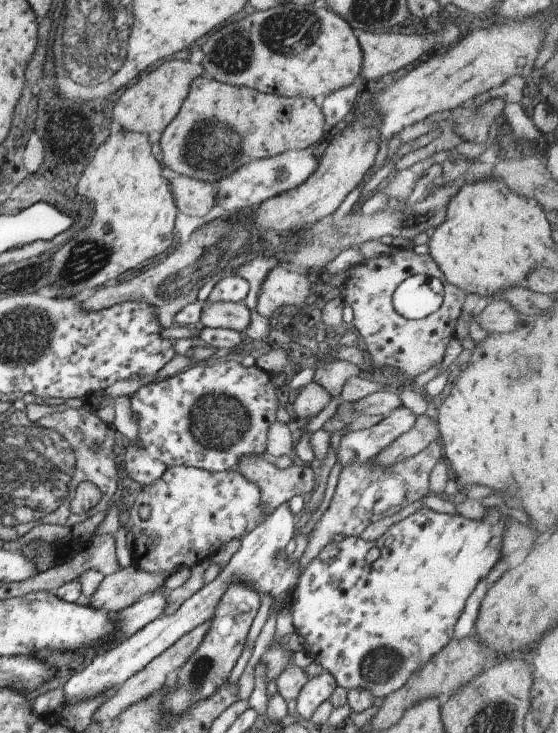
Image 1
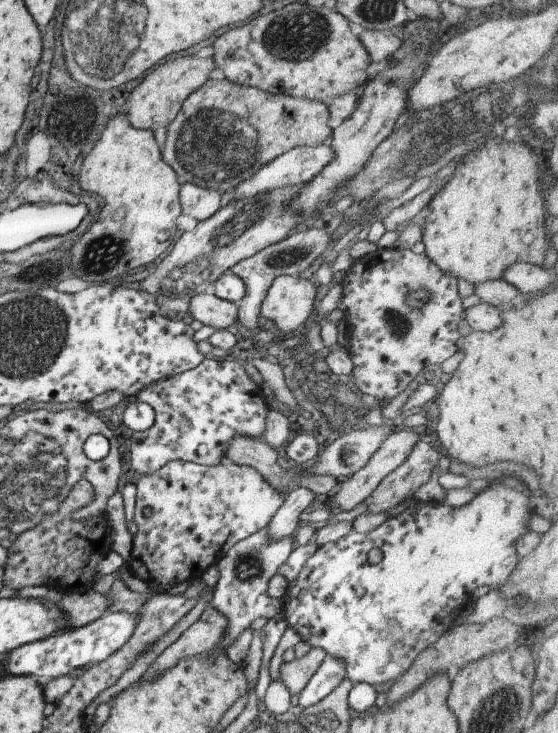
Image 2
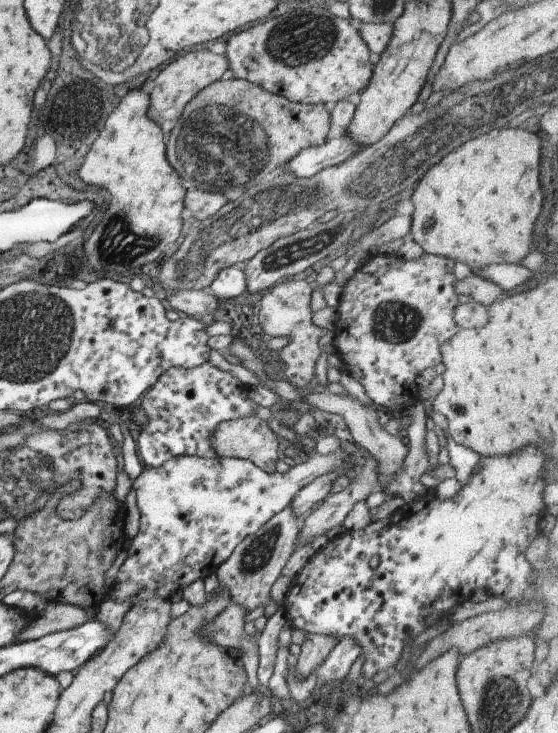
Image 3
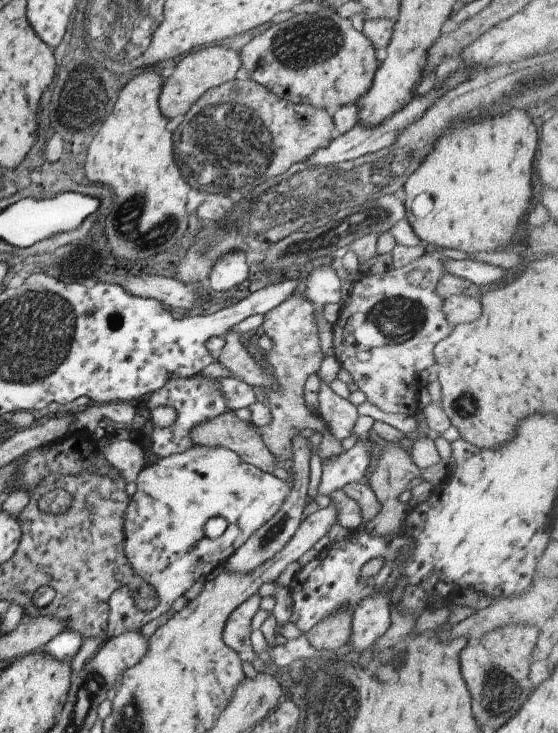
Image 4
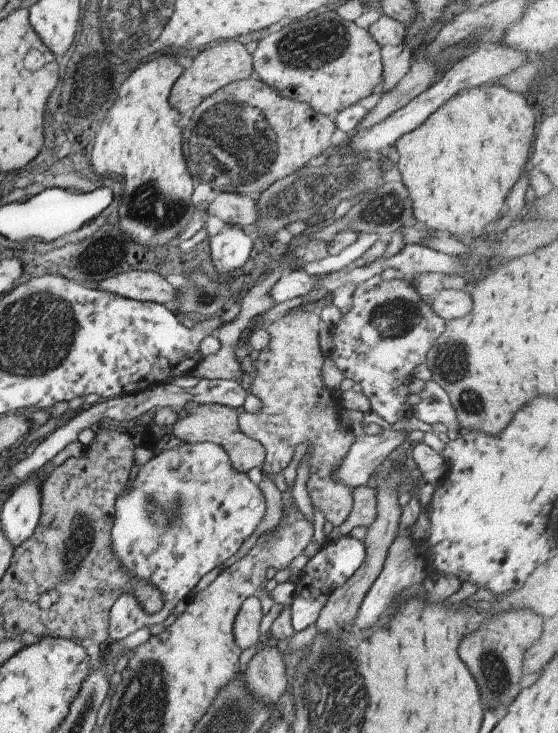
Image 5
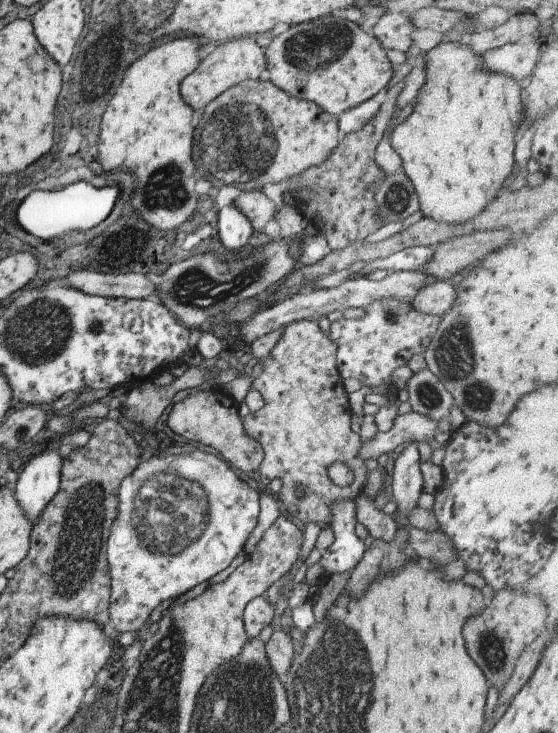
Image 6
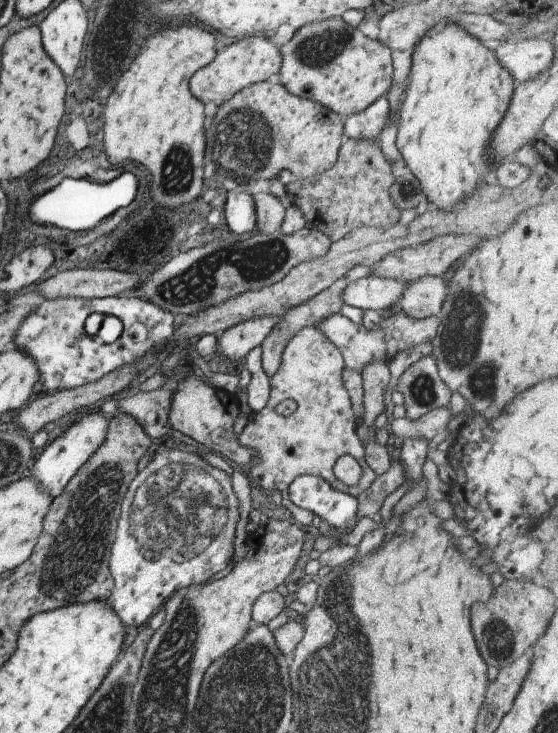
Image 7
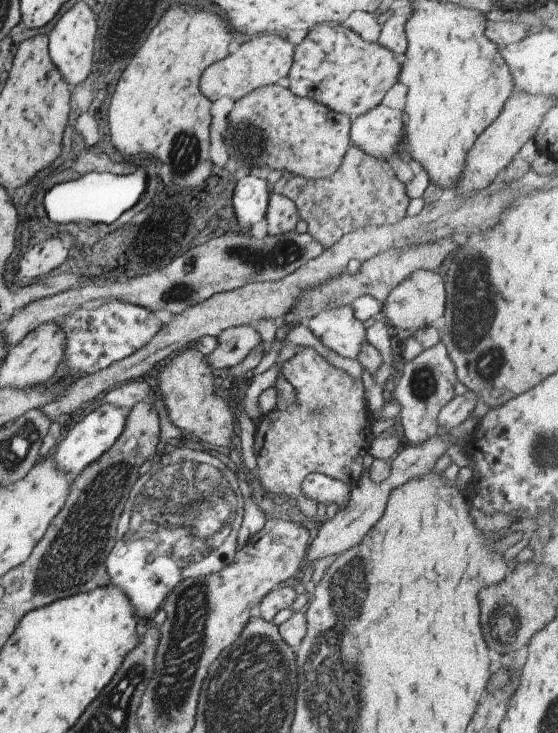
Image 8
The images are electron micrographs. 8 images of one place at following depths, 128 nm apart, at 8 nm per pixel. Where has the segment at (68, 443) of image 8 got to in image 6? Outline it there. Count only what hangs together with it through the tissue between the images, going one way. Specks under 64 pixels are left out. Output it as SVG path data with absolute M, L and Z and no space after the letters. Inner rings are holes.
M58 441L48 445L47 450L32 458L24 472L16 477L14 496L30 520L35 524L50 500L58 494L60 474L62 474L64 456L58 452Z

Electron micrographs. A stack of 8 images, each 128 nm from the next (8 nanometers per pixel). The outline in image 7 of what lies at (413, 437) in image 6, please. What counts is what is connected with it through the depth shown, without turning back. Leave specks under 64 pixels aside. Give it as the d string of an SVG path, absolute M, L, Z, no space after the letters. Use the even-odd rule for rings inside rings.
M450 404L434 409L418 420L403 417L395 419L389 415L388 429L390 433L405 439L406 437L424 437L430 441L436 434L447 432L448 422L453 417Z

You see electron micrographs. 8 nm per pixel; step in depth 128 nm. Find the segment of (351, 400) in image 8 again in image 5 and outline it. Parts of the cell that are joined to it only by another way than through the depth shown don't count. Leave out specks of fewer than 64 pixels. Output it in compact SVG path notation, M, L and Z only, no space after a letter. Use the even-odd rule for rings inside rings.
M294 310L265 325L271 341L253 363L256 369L249 389L261 400L262 408L253 415L240 413L239 427L265 448L266 458L261 466L264 477L281 473L290 464L296 446L306 444L310 455L308 496L315 510L320 510L326 520L339 527L348 520L354 488L339 483L332 474L343 463L357 438L350 427L341 425L342 400L338 395L328 394L322 379L322 366L328 356L321 351L319 343L321 323L316 313Z

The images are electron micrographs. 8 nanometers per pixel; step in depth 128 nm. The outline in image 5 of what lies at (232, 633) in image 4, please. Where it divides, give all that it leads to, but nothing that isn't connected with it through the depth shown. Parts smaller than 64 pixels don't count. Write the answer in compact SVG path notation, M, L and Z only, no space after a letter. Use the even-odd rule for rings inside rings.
M257 595L249 596L242 603L233 628L236 644L242 650L254 646L264 638L260 633L260 624L263 622L264 616Z

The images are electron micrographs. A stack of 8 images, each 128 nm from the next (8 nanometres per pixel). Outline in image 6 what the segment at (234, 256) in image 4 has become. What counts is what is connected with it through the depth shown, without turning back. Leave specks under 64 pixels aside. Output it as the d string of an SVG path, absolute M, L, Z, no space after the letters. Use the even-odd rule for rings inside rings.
M234 203L230 206L224 206L216 211L216 222L218 223L216 230L222 246L230 252L241 250L250 242L250 238L254 233L250 220L246 218L246 214L242 214Z

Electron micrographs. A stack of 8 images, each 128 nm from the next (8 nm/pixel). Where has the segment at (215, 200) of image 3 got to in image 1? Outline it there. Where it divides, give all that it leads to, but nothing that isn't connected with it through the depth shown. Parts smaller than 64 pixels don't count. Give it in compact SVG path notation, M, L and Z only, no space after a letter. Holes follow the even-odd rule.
M184 175L176 176L170 181L179 212L190 216L208 216L218 196L215 184Z

